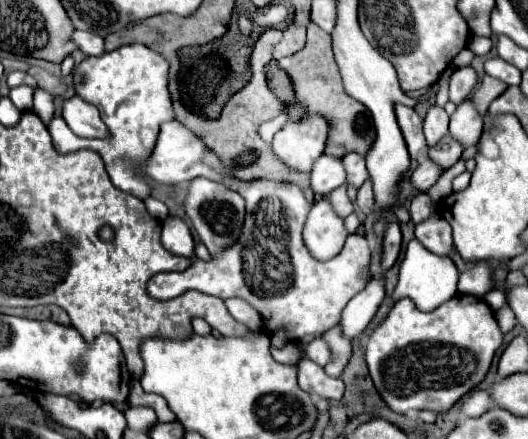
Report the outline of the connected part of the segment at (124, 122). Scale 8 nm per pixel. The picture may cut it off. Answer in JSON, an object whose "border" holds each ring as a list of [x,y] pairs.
{"border":[[[140,43],[118,47],[116,51],[104,53],[100,57],[86,57],[72,71],[74,93],[98,107],[108,127],[109,136],[106,139],[82,139],[70,131],[62,117],[54,117],[48,125],[54,147],[60,153],[80,149],[91,149],[100,153],[114,187],[134,197],[146,199],[150,195],[150,187],[144,183],[138,167],[142,165],[142,159],[146,161],[146,157],[150,155],[160,125],[174,119],[166,77],[168,61]]]}

